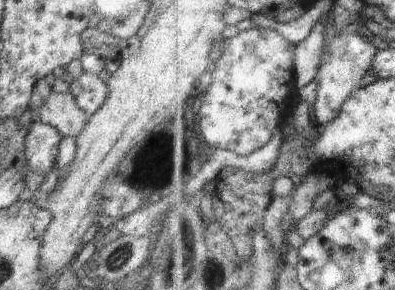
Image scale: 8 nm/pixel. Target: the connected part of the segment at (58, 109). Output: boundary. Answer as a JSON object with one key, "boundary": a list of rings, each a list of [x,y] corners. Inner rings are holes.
{"boundary":[[[69,91],[51,92],[39,108],[39,122],[53,126],[61,136],[77,137],[85,127],[86,113],[77,105]]]}

